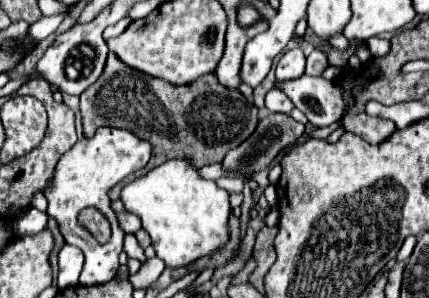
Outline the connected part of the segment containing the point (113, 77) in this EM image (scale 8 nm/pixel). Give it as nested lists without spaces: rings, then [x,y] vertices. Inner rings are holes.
[[[109,54],[105,72],[99,76],[99,80],[81,94],[79,110],[85,136],[93,136],[95,128],[99,126],[117,126],[135,132],[153,146],[149,164],[109,192],[113,202],[119,200],[119,194],[127,182],[145,176],[155,166],[163,164],[163,154],[165,160],[183,158],[197,168],[215,164],[221,162],[231,148],[249,138],[259,122],[255,104],[251,104],[239,90],[231,90],[219,84],[215,74],[201,76],[201,80],[195,80],[185,88],[173,88],[159,78],[119,64],[117,56],[113,54]]]

